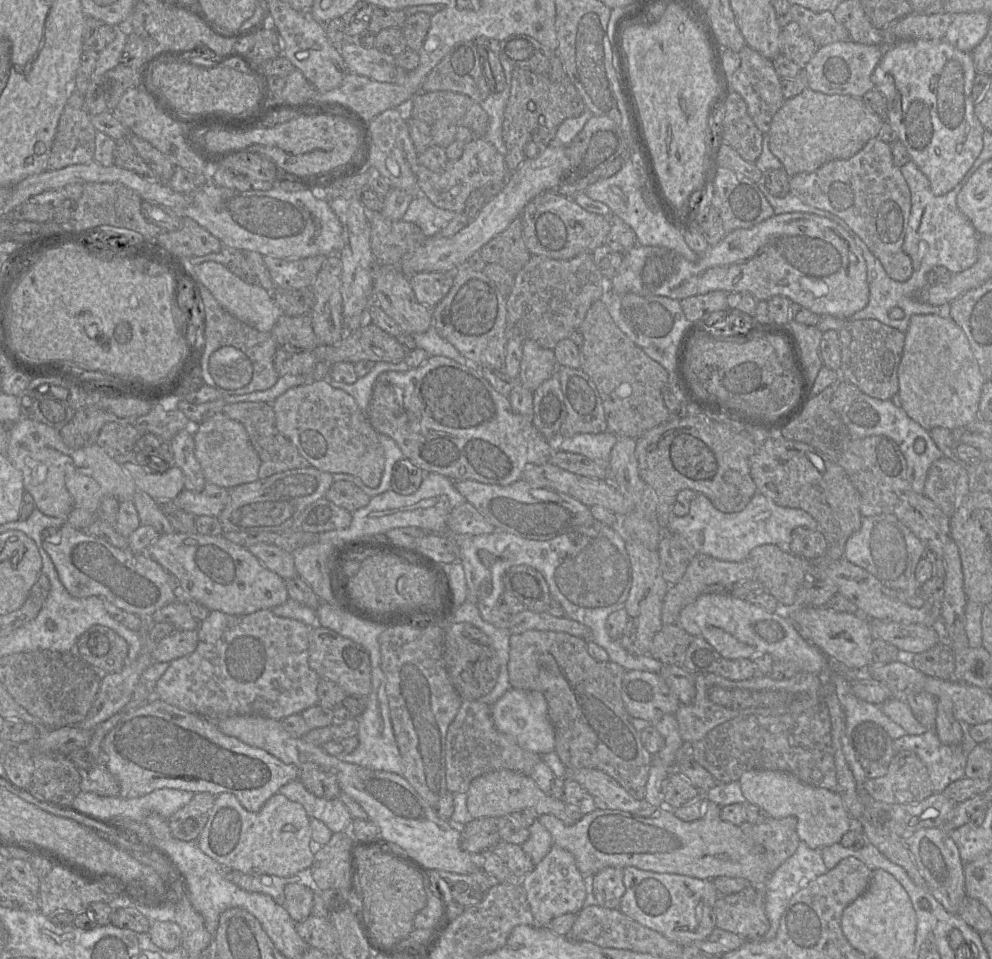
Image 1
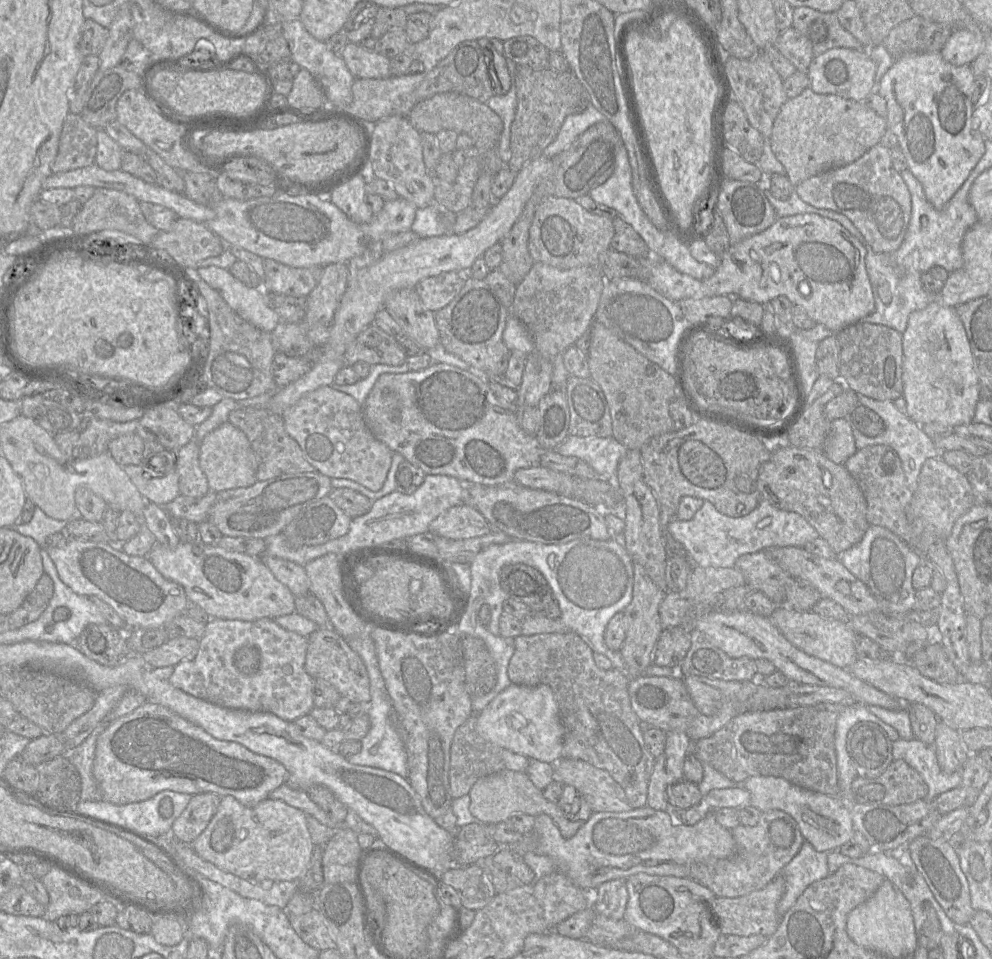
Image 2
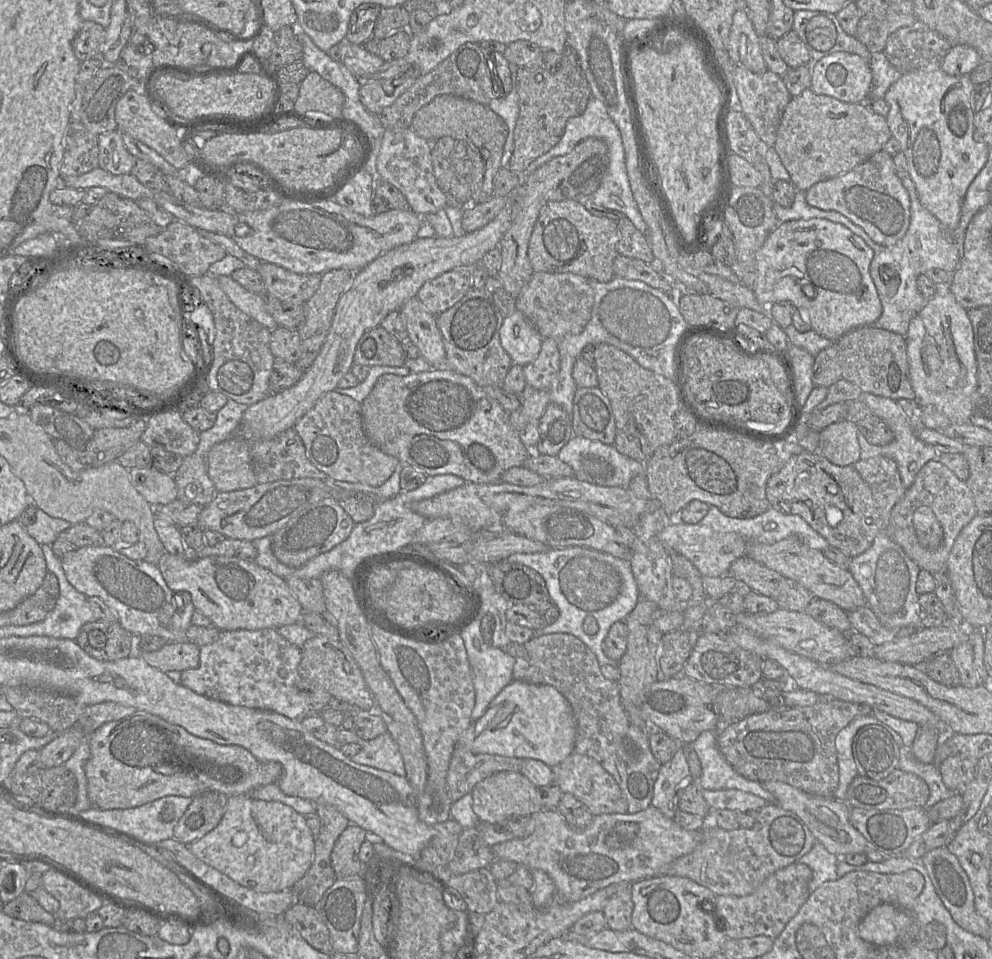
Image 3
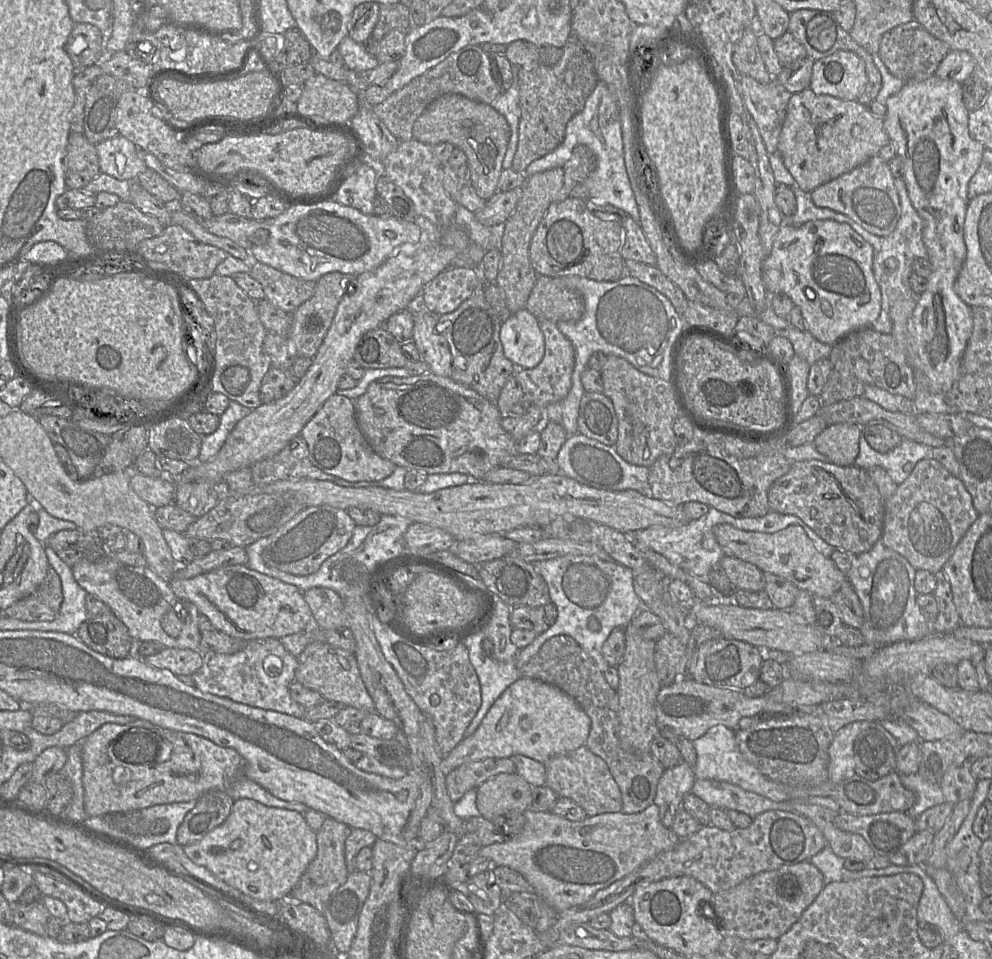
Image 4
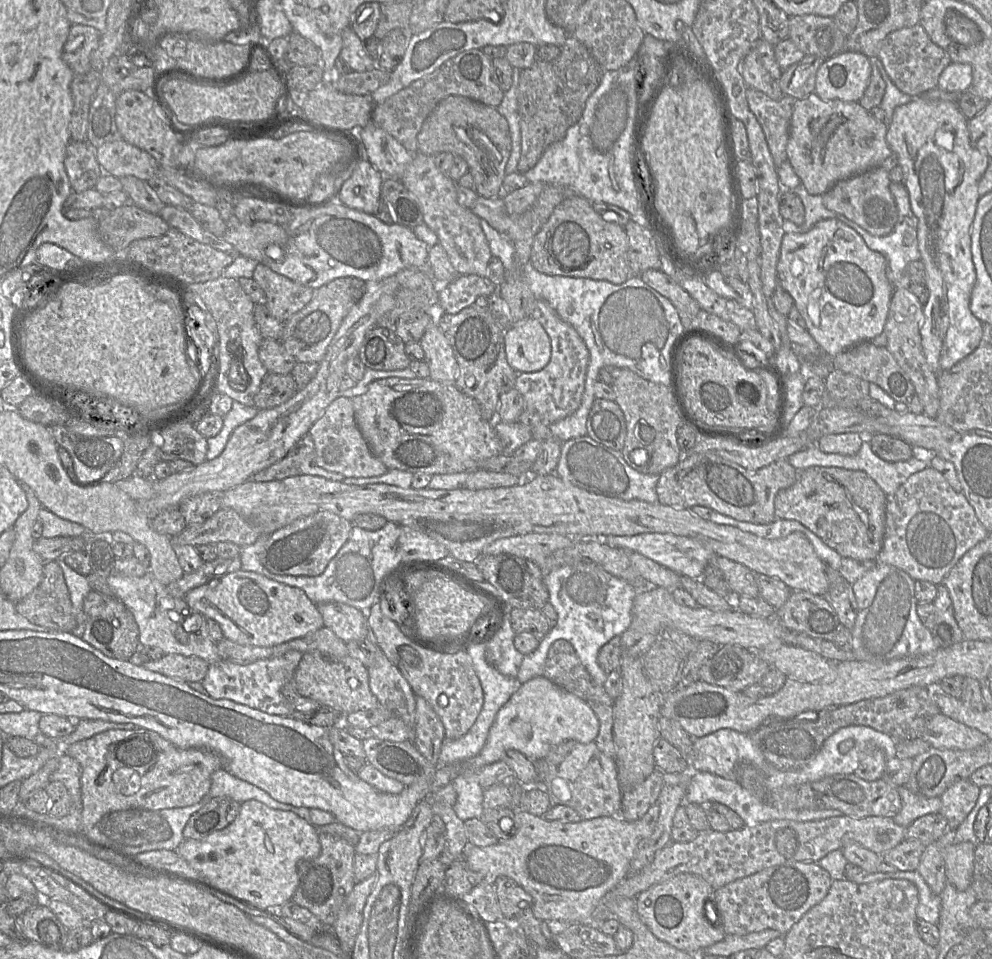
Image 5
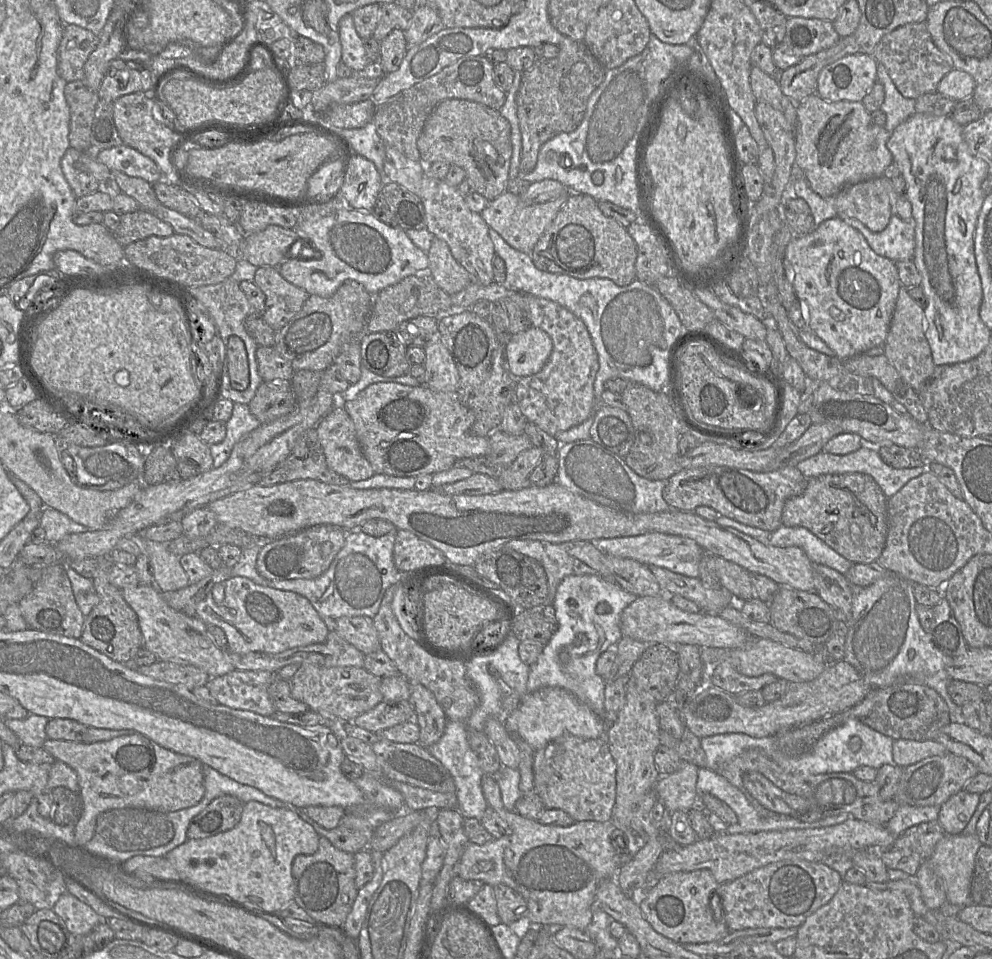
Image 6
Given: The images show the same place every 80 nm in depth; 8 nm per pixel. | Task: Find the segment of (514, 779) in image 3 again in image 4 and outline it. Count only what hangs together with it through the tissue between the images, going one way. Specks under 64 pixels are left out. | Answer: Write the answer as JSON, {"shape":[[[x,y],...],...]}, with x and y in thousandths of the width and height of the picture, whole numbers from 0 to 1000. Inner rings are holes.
{"shape":[[[520,805],[502,807],[481,823],[480,839],[491,855],[510,848],[528,848],[535,839],[537,821]]]}

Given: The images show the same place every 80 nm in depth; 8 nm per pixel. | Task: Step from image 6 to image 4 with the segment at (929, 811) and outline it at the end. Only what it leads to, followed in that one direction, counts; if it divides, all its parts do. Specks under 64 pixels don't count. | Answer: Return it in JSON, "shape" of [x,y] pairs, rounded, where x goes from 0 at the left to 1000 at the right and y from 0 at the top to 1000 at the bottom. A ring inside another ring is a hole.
{"shape":[[[925,806],[907,808],[910,820],[923,829],[922,838],[914,846],[921,854],[924,854],[931,846],[944,839],[953,837],[947,816],[939,816]]]}

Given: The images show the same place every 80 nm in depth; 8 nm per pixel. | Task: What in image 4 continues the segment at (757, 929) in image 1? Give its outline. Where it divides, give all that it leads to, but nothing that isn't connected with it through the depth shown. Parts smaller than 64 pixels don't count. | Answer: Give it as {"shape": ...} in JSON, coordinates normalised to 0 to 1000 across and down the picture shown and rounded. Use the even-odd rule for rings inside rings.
{"shape":[[[816,898],[788,903],[762,911],[734,928],[721,931],[718,956],[721,965],[728,964],[732,976],[749,981],[784,980],[806,958],[832,923],[830,911]]]}

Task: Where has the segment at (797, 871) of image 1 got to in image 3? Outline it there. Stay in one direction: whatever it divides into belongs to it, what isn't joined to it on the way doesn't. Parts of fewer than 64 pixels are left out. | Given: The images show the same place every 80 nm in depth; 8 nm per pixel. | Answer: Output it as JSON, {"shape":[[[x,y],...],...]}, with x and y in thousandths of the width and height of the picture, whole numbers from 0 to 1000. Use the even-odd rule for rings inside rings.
{"shape":[[[822,878],[819,885],[806,895],[804,899],[816,903],[820,910],[816,921],[817,930],[833,919],[841,919],[846,916],[844,912],[846,897],[848,897],[847,894],[836,889],[827,878]]]}

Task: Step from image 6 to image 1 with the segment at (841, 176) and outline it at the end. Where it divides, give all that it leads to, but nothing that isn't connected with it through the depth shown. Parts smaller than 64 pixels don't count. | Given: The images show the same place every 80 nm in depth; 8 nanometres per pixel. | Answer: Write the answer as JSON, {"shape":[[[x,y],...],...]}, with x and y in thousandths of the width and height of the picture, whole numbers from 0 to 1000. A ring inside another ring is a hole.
{"shape":[[[811,92],[805,99],[792,103],[780,120],[775,141],[775,154],[787,168],[795,185],[817,180],[839,167],[853,167],[864,161],[873,149],[884,143],[892,124],[880,117],[868,102],[852,99],[835,99]]]}

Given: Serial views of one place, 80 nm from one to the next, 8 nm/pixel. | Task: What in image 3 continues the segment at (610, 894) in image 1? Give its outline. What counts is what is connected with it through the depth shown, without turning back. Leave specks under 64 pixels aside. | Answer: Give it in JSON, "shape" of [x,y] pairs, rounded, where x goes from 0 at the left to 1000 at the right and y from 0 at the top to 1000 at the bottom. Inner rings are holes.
{"shape":[[[630,923],[613,938],[607,949],[612,966],[618,971],[628,971],[637,968],[636,954],[638,941],[635,923]]]}

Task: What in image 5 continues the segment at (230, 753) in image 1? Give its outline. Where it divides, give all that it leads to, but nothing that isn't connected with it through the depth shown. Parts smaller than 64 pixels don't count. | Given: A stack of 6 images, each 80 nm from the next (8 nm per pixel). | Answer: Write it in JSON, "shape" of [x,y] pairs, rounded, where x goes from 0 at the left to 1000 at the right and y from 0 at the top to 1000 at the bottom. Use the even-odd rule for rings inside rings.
{"shape":[[[144,759],[107,761],[92,770],[70,777],[65,785],[76,791],[83,803],[82,867],[77,868],[77,871],[82,873],[86,873],[87,868],[98,860],[102,853],[110,847],[130,844],[161,846],[198,838],[211,826],[214,807],[218,803],[226,801],[224,790],[213,783],[181,781],[159,764]]]}

